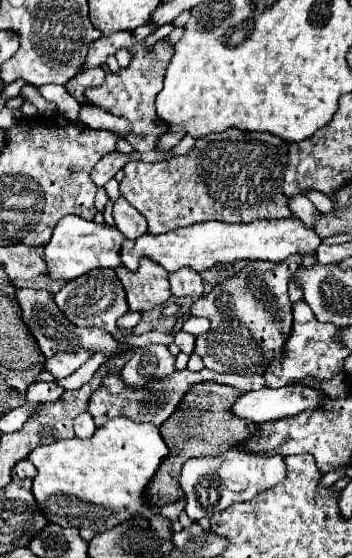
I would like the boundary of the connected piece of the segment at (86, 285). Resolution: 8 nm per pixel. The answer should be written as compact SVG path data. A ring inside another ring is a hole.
M96 268L96 270L80 276L80 278L74 278L70 282L66 282L64 288L58 294L54 294L54 302L60 306L64 316L76 326L96 326L100 330L110 332L115 340L125 342L131 348L158 344L158 342L144 340L146 334L150 334L150 332L124 337L116 328L116 320L128 312L128 302L126 302L124 288L120 286L120 280L118 280L118 276L112 268Z

